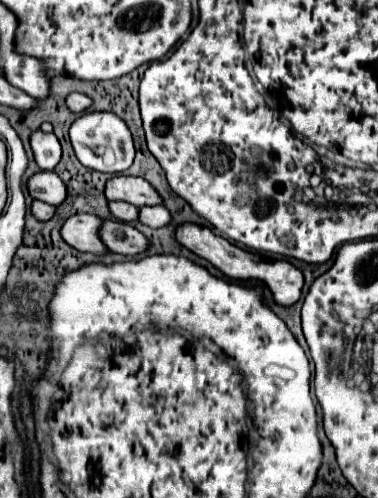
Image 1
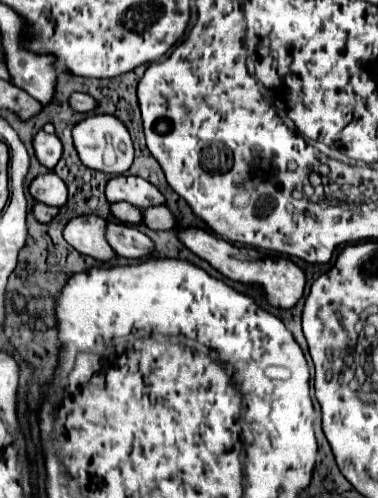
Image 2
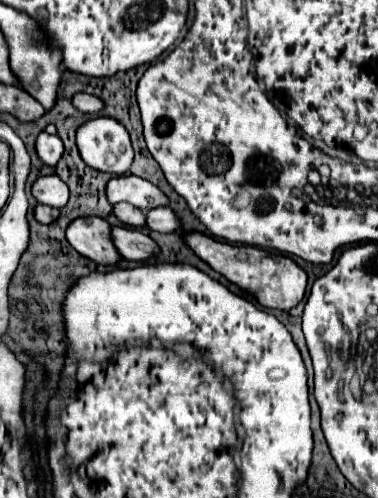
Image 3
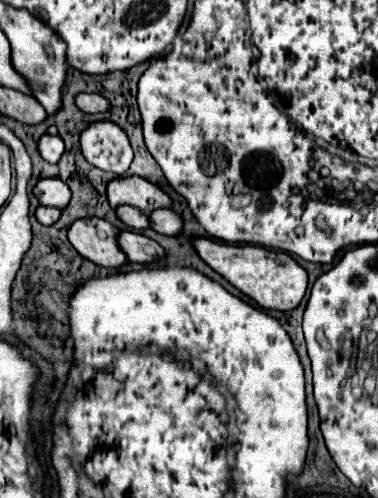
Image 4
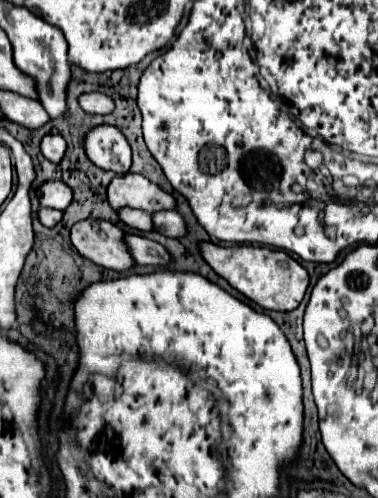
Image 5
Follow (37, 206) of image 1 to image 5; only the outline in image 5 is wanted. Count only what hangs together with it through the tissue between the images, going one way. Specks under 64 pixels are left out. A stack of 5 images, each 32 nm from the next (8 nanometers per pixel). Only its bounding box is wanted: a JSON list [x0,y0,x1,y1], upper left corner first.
[38,208,62,226]

